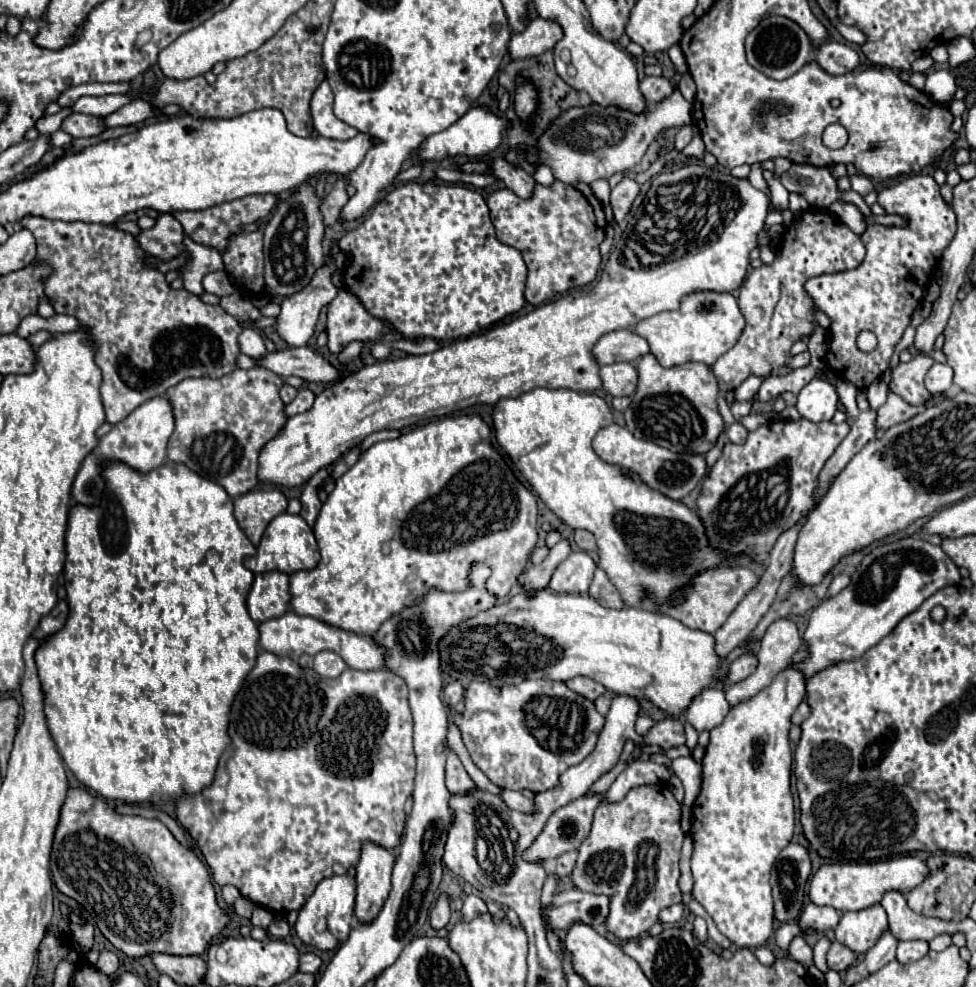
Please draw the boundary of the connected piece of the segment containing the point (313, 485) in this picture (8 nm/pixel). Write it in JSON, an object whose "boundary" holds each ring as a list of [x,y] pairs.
{"boundary":[[[321,469],[317,471],[303,487],[303,493],[301,493],[301,517],[313,527],[317,515],[319,515],[319,509],[321,509],[321,501],[319,501],[319,487],[323,485],[323,481],[327,479],[327,469]]]}

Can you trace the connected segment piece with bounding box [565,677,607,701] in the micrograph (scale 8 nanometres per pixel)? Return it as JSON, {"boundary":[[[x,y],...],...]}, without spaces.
{"boundary":[[[573,677],[573,679],[565,681],[565,685],[567,685],[571,691],[575,691],[575,693],[579,693],[579,695],[583,695],[585,699],[591,699],[591,701],[607,691],[603,685],[599,685],[597,681],[589,679],[589,677]]]}

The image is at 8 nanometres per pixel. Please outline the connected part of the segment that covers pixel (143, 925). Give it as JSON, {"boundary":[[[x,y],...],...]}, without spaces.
{"boundary":[[[71,787],[67,791],[65,803],[61,807],[61,817],[59,817],[59,825],[55,831],[55,839],[53,839],[53,851],[51,851],[51,875],[53,875],[53,883],[57,885],[57,889],[75,899],[79,905],[83,905],[89,915],[93,917],[93,921],[97,923],[97,927],[101,929],[101,933],[111,941],[113,947],[117,947],[119,951],[123,951],[129,957],[143,957],[143,955],[151,955],[151,953],[171,953],[171,955],[201,955],[211,939],[227,925],[229,917],[225,915],[225,911],[217,905],[215,901],[215,891],[213,891],[213,883],[211,883],[211,875],[209,869],[201,863],[201,859],[191,851],[185,849],[175,837],[173,833],[165,827],[165,823],[161,823],[159,819],[145,819],[145,817],[129,817],[129,815],[119,815],[115,809],[111,809],[107,805],[105,799],[91,795],[89,791],[81,789],[81,787]]]}

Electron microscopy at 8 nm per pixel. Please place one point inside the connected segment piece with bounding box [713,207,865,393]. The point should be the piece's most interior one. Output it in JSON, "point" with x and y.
{"point":[773,300]}

